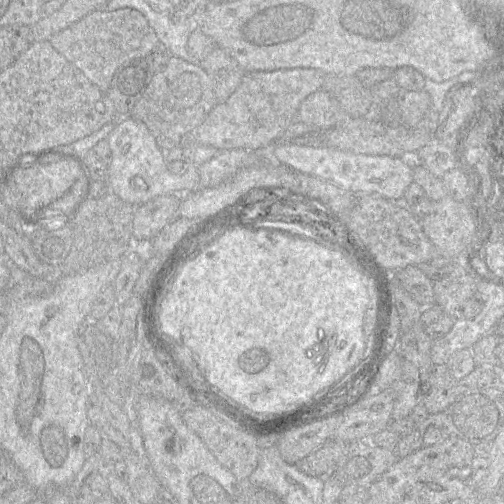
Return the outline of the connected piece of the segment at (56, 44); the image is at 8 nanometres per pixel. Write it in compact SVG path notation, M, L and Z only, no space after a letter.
M136 9L93 10L78 22L54 34L51 46L79 69L100 91L106 93L117 68L126 62L146 58L162 45L146 18Z

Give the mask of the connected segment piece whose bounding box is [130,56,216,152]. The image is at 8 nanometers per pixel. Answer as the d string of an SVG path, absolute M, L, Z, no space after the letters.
M171 56L166 69L153 75L130 117L143 122L160 149L169 151L179 145L185 134L194 132L213 109L216 104L214 86L215 82L201 66Z

